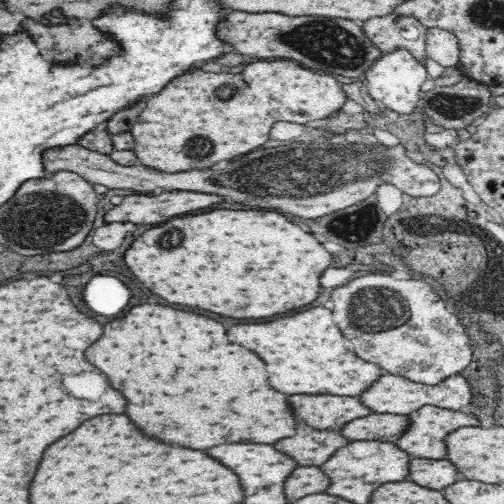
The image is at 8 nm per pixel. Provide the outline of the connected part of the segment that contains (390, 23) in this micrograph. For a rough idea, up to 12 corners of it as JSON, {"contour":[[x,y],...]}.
{"contour":[[397,15],[360,23],[383,53],[405,48],[425,64],[427,28]]}

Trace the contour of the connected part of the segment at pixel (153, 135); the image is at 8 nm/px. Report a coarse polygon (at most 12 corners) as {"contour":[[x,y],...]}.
{"contour":[[292,60],[174,78],[132,124],[162,172],[262,146],[330,118],[332,76]]}

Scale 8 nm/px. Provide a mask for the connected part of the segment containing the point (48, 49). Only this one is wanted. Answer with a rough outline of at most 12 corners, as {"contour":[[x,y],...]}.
{"contour":[[26,18],[22,28],[54,62],[76,56],[102,60],[118,46],[92,22],[44,26]]}

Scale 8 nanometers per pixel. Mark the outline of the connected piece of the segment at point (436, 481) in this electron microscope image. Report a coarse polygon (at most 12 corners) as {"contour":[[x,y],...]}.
{"contour":[[448,460],[410,464],[410,480],[432,490],[454,484]]}

